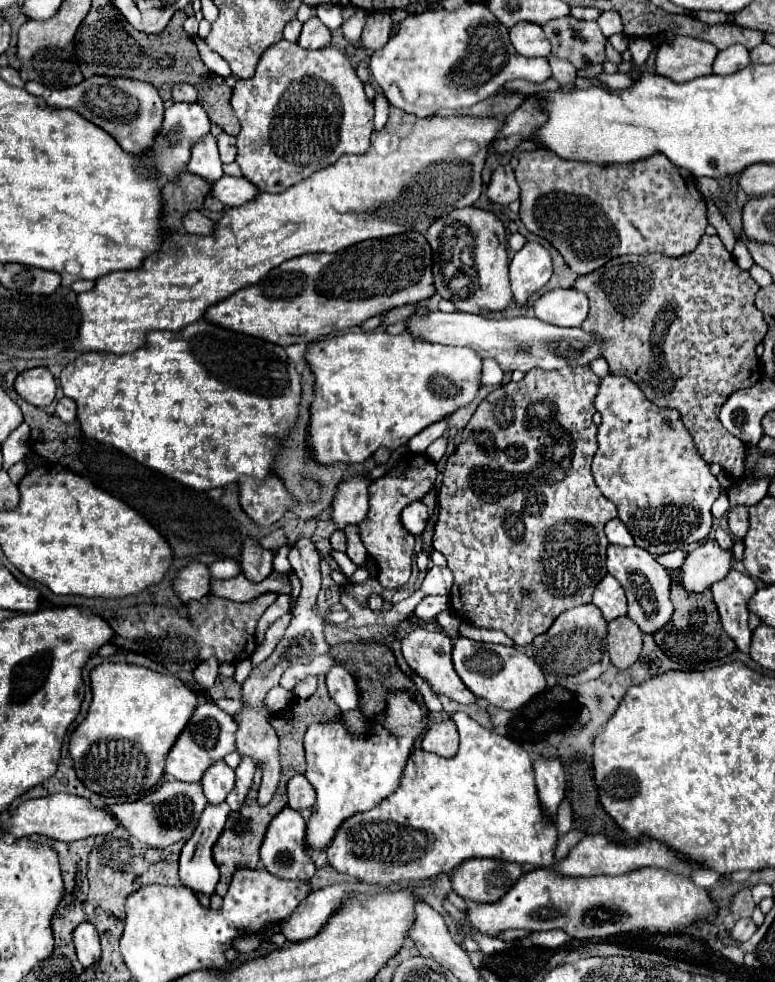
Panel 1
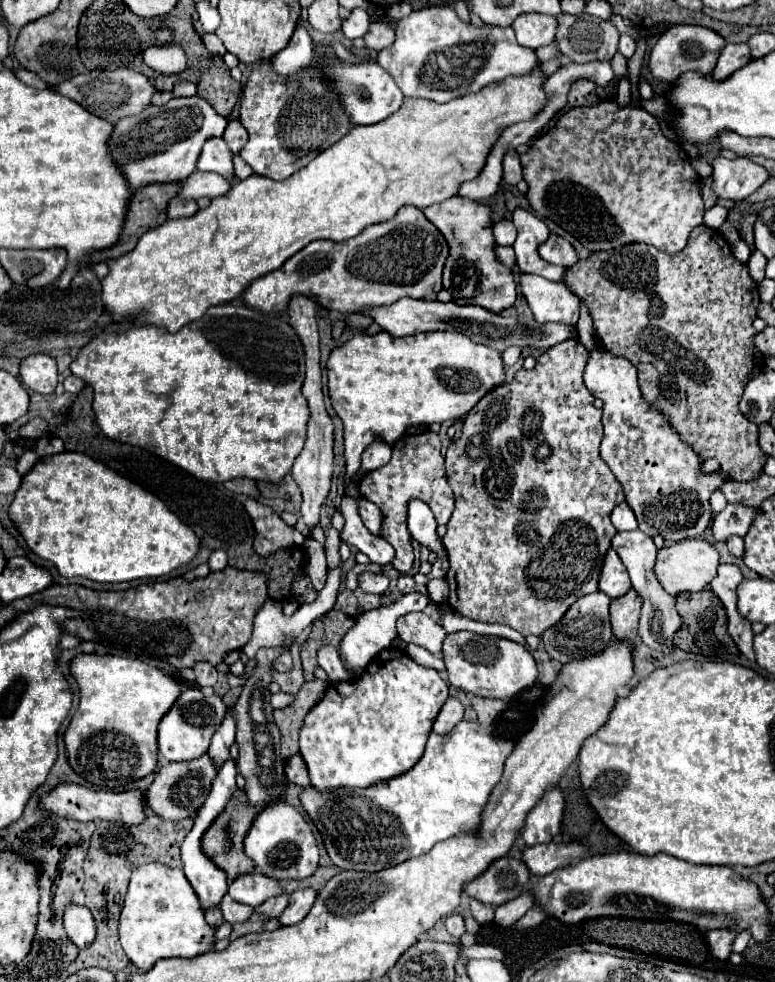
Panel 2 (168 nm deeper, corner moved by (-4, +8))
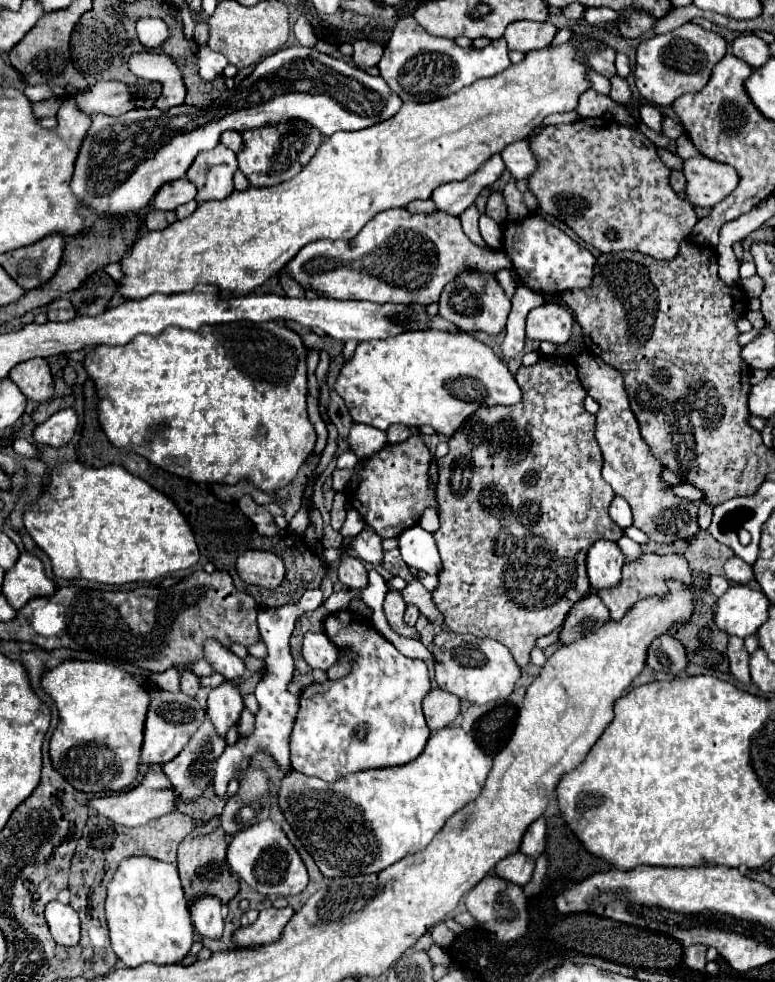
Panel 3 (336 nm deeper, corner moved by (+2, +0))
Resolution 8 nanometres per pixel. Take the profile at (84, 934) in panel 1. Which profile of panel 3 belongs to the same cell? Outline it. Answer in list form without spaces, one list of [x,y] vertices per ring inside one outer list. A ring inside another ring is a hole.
[[[57,899],[45,907],[45,919],[57,945],[69,947],[79,941],[79,917],[71,905],[63,905]]]

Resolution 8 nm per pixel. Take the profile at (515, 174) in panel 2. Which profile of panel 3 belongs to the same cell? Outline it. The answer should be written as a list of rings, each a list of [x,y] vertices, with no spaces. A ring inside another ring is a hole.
[[[517,141],[511,143],[503,153],[501,153],[507,169],[511,171],[511,175],[515,179],[527,179],[535,167],[537,167],[537,159],[533,157],[531,149],[529,149],[529,141]]]

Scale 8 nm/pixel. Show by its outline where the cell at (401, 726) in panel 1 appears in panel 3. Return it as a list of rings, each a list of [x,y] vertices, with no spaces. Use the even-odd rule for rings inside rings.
[[[341,609],[341,611],[335,611],[331,613],[327,619],[325,619],[325,635],[337,645],[337,649],[341,653],[353,653],[353,663],[351,663],[351,671],[349,675],[341,677],[341,679],[335,679],[335,681],[323,681],[323,683],[311,683],[309,689],[305,689],[305,693],[301,693],[299,697],[299,713],[297,713],[297,719],[295,719],[295,727],[293,727],[293,733],[291,733],[291,767],[295,771],[301,771],[305,775],[311,775],[311,777],[321,777],[323,781],[337,781],[341,777],[345,777],[347,773],[355,773],[355,771],[361,771],[361,769],[379,769],[379,767],[393,767],[393,765],[403,765],[403,763],[409,763],[413,759],[419,757],[419,753],[423,751],[431,731],[425,723],[425,717],[423,717],[423,709],[421,709],[421,701],[423,701],[423,695],[431,689],[429,685],[429,671],[427,671],[427,665],[421,661],[421,659],[409,659],[405,655],[401,655],[393,643],[389,643],[375,627],[369,619],[361,617],[359,613],[351,611],[351,609]]]

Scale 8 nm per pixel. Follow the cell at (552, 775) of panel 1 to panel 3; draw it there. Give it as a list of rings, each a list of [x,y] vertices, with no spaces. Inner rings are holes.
[[[539,817],[537,821],[529,825],[529,829],[523,835],[519,851],[533,859],[537,859],[545,851],[545,819],[543,817]]]

